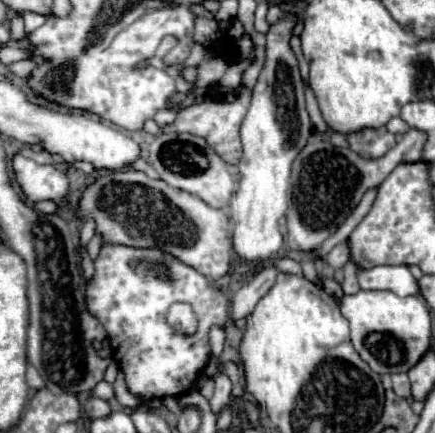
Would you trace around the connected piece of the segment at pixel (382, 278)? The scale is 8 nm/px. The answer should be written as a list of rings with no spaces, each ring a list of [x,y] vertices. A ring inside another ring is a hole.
[[[379,265],[373,269],[359,269],[357,277],[361,289],[387,289],[399,297],[419,295],[417,279],[405,265]]]

